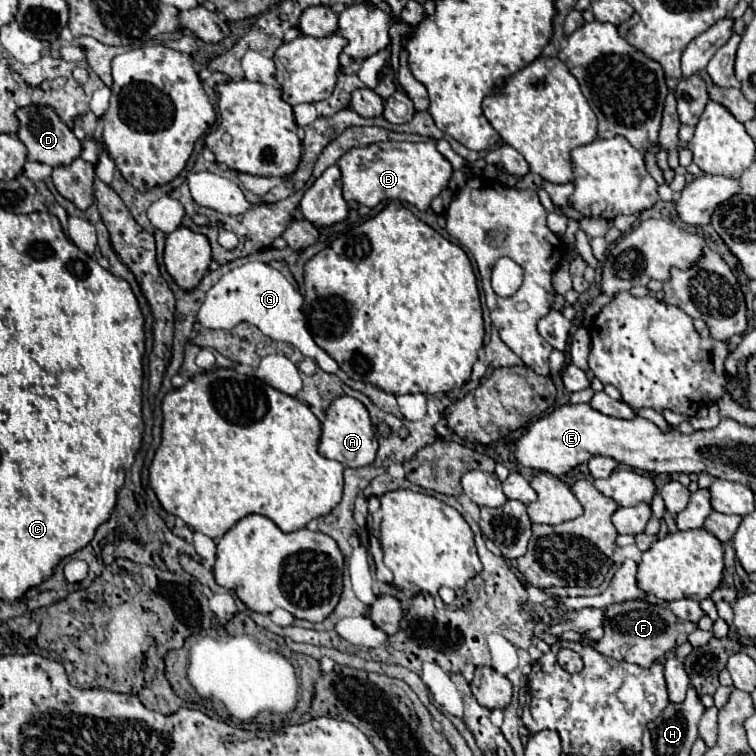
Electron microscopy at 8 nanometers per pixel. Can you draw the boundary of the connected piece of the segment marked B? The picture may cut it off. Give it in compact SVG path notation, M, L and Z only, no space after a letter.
M433 140L427 142L377 142L363 148L351 148L337 162L343 182L343 198L355 200L369 208L383 200L399 200L425 212L435 196L447 188L453 174L451 164L439 154Z

